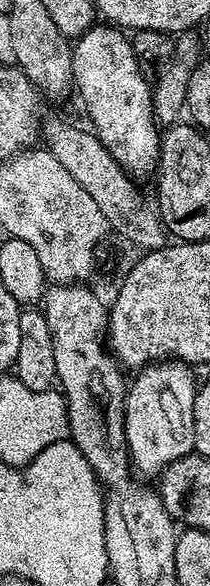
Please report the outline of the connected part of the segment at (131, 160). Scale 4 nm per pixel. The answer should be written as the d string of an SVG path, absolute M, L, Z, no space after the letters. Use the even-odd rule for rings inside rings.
M107 22L96 23L85 35L78 37L72 47L74 91L83 99L83 108L91 119L90 127L95 136L109 150L109 154L132 177L140 178L146 172L154 173L159 163L161 128L155 119L151 101L152 85L143 77L144 69L133 54L128 33Z

